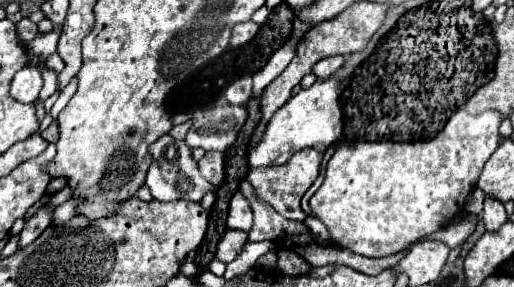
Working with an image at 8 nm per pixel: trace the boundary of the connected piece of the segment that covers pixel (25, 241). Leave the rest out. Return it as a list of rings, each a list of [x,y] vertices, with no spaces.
[[[42,206],[42,208],[36,212],[36,216],[32,216],[32,218],[26,222],[24,230],[18,234],[18,236],[20,236],[20,240],[18,240],[18,250],[24,248],[24,246],[28,246],[28,244],[32,244],[32,242],[48,228],[50,218],[52,218],[52,212],[50,212],[46,206]]]

